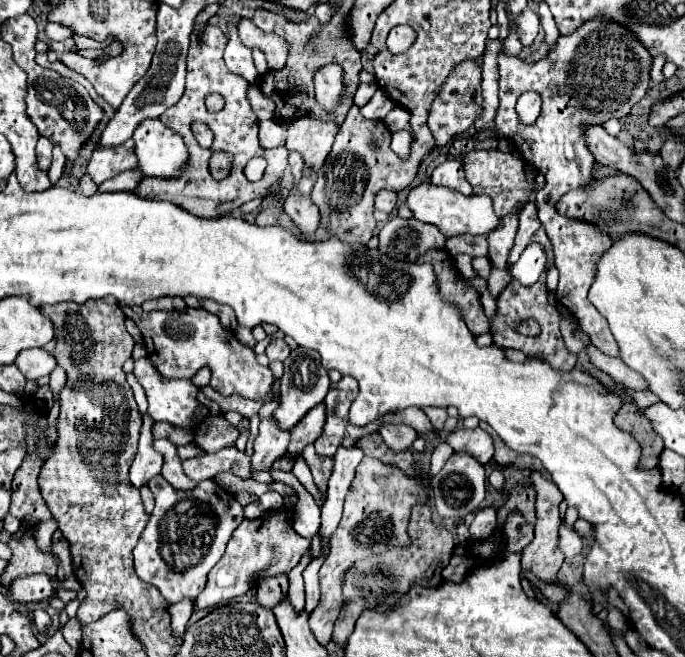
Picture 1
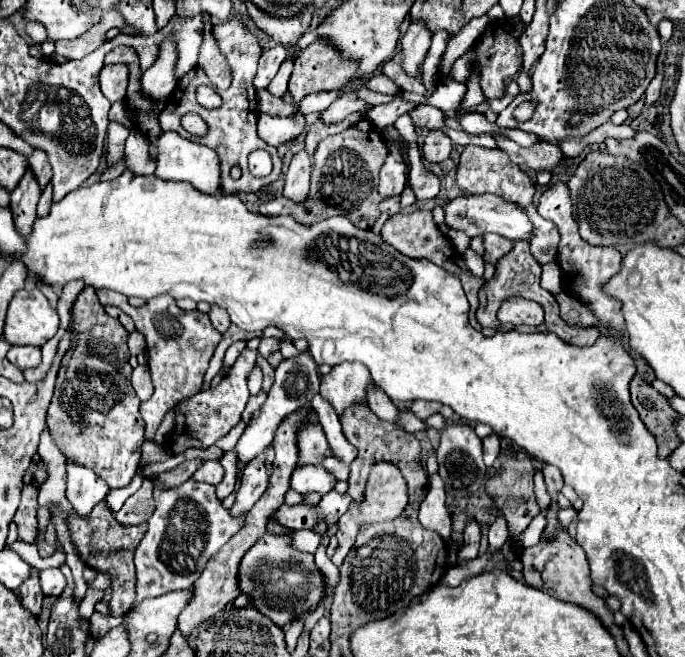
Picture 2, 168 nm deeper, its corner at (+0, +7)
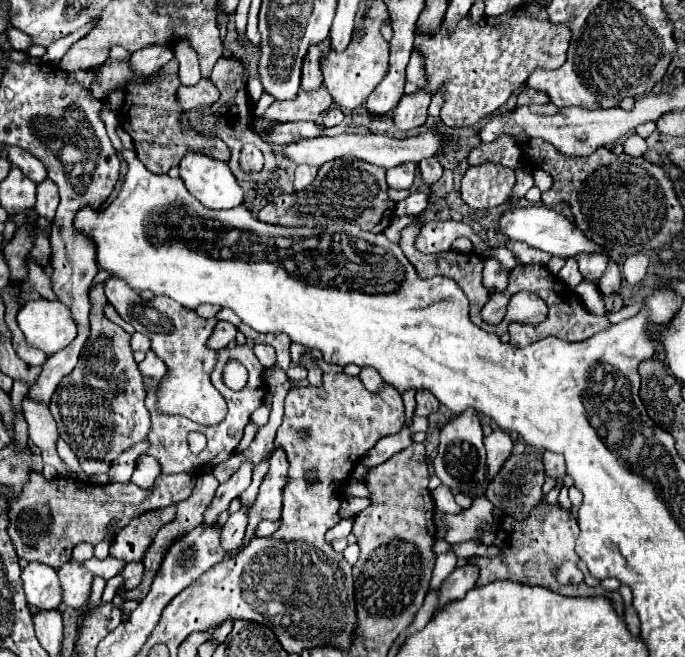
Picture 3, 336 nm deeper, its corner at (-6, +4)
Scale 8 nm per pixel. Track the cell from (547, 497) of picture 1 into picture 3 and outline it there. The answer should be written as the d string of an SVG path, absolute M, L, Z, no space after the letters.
M544 451L544 467L546 467L546 475L550 475L554 479L562 479L566 473L562 455L552 453L552 451Z

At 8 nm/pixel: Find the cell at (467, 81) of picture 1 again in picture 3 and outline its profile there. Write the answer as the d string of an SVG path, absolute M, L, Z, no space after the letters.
M434 157L434 159L424 159L420 165L420 177L422 177L422 183L424 185L434 185L440 177L442 177L442 165L440 165L440 161L438 161L438 157Z

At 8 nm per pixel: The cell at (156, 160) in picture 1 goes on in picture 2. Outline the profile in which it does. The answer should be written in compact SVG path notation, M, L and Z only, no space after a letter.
M174 130L160 132L160 136L156 136L156 140L154 140L154 148L158 152L154 174L158 178L182 180L182 182L192 184L194 188L198 188L204 194L220 194L220 160L216 158L216 152L212 152L212 148L186 140Z

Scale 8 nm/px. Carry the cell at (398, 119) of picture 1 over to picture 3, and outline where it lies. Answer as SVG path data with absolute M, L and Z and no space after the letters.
M414 193L410 197L406 197L404 201L400 201L396 205L396 217L402 217L402 215L420 215L420 211L424 211L428 205L428 195L426 193Z

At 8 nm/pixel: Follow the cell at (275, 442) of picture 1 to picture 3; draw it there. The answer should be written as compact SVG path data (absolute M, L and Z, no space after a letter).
M240 509L228 517L226 525L222 527L222 535L220 535L220 543L226 555L242 547L246 525L248 525L248 509Z

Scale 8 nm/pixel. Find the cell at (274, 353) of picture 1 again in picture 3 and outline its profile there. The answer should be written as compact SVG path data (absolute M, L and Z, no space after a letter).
M254 345L254 355L258 357L258 361L264 365L264 367L272 367L276 363L276 351L270 347L270 345Z

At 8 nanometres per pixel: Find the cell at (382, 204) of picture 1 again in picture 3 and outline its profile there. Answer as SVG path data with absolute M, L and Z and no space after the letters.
M404 163L402 167L392 167L386 173L386 181L394 189L408 189L414 181L414 171L416 171L414 163Z

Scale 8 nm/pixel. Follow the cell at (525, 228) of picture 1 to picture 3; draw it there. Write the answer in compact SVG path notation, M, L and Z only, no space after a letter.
M518 265L516 269L512 269L508 289L502 291L502 293L492 293L490 295L490 301L482 309L482 319L486 323L494 323L494 325L500 323L506 315L506 307L508 307L510 297L516 295L518 291L532 291L538 297L542 297L544 303L548 305L548 315L542 323L537 325L512 323L509 326L509 343L515 347L523 348L544 339L544 337L550 337L550 335L554 335L558 339L564 339L564 341L584 341L584 339L596 335L598 331L604 331L610 325L606 317L598 317L598 315L588 313L584 309L580 297L576 295L576 291L572 291L568 285L560 285L560 281L556 277L552 277L552 273L544 265Z

